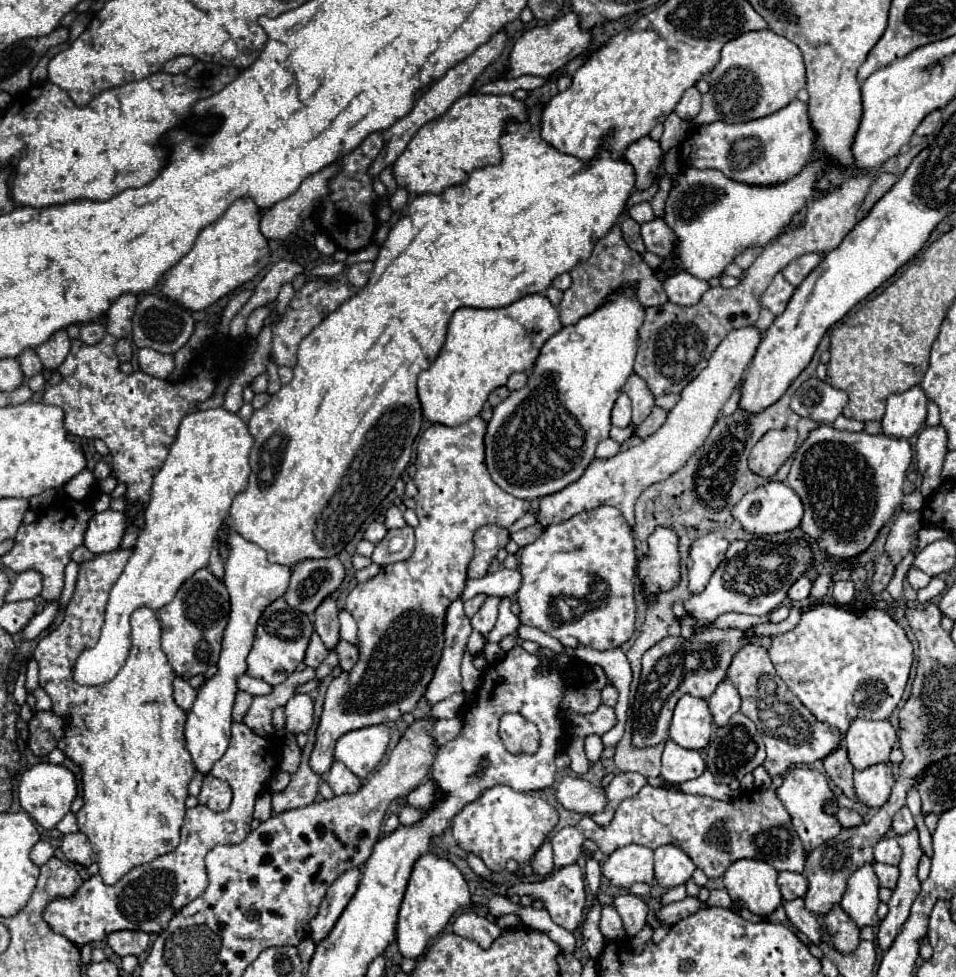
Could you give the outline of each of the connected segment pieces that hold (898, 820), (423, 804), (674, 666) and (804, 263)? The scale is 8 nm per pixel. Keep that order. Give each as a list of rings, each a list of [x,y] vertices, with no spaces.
[[[903,806],[903,808],[893,816],[893,830],[895,830],[897,834],[905,834],[905,832],[909,832],[909,830],[913,830],[913,828],[915,828],[915,820],[913,820],[909,808]]]
[[[427,780],[425,784],[421,784],[421,786],[415,788],[413,792],[409,792],[407,798],[405,798],[405,802],[411,804],[411,806],[415,806],[417,810],[429,810],[431,804],[433,804],[437,798],[439,798],[439,792],[437,792],[433,780]]]
[[[709,626],[709,628],[697,630],[689,640],[681,636],[677,638],[667,636],[665,640],[649,648],[649,652],[645,652],[643,656],[641,682],[633,704],[633,744],[641,748],[641,746],[655,746],[667,740],[667,732],[669,732],[669,724],[671,724],[671,716],[677,700],[685,694],[691,694],[697,698],[709,698],[715,692],[717,684],[725,678],[733,656],[745,644],[759,644],[763,648],[769,648],[771,638],[747,634],[747,630],[739,630],[739,628],[719,630]]]
[[[803,254],[803,256],[795,258],[793,262],[789,262],[789,264],[783,268],[783,276],[785,276],[793,286],[799,286],[799,284],[807,278],[807,274],[817,268],[819,262],[821,262],[821,256],[819,256],[819,254]]]

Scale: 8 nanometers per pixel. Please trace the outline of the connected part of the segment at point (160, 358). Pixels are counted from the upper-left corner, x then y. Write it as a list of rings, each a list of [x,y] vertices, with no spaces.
[[[141,348],[137,354],[137,362],[145,374],[151,374],[155,378],[169,378],[175,368],[173,356],[153,352],[151,348]]]

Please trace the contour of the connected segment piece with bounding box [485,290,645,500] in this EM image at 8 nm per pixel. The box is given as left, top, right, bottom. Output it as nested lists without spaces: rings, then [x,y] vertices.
[[[617,290],[613,296],[609,296],[609,300],[593,314],[581,318],[577,324],[573,326],[565,326],[561,328],[555,336],[551,336],[543,348],[541,348],[541,354],[535,362],[535,368],[531,370],[529,374],[529,382],[521,388],[521,390],[515,390],[511,392],[511,396],[507,400],[503,400],[499,406],[493,408],[493,418],[489,420],[487,424],[487,432],[485,432],[485,464],[487,464],[487,470],[493,478],[493,482],[509,492],[511,496],[515,498],[523,498],[523,500],[535,500],[535,498],[541,498],[541,496],[549,496],[549,494],[555,494],[559,490],[563,490],[565,486],[569,486],[571,482],[579,480],[581,474],[585,472],[585,468],[591,464],[591,460],[595,458],[595,448],[601,440],[609,438],[609,430],[611,430],[611,410],[613,410],[613,404],[625,384],[625,380],[631,376],[633,372],[633,362],[635,362],[635,352],[637,352],[637,330],[639,326],[643,324],[643,316],[645,316],[645,308],[637,302],[635,294],[631,290]]]

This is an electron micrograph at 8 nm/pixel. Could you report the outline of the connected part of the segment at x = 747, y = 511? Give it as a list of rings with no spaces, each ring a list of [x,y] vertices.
[[[771,480],[769,484],[757,488],[755,492],[749,492],[741,498],[741,502],[733,508],[735,520],[743,524],[743,528],[751,534],[763,536],[763,534],[779,534],[789,532],[801,524],[803,518],[803,504],[801,498],[795,494],[795,490],[783,482]]]

